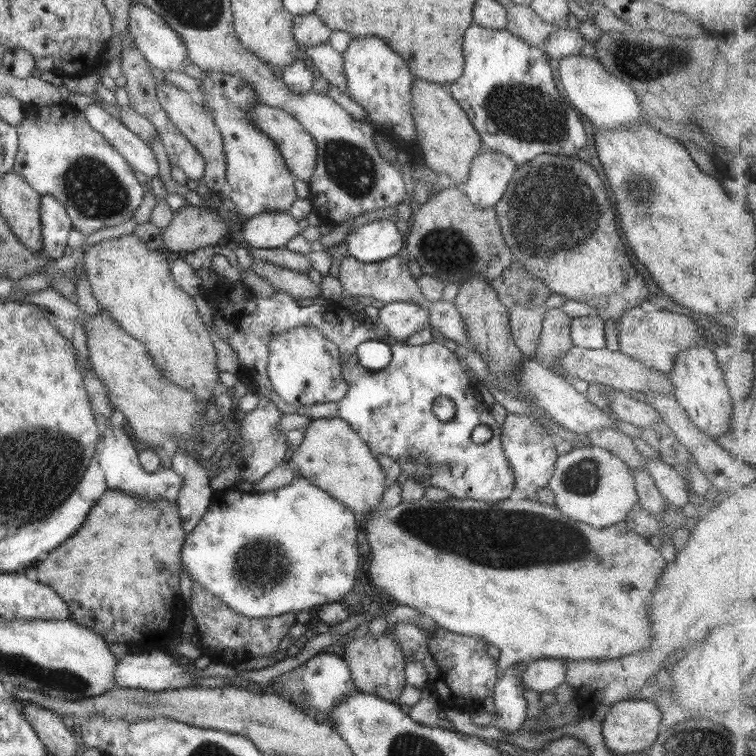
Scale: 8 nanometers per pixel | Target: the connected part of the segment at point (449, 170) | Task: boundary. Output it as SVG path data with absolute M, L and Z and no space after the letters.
M415 78L410 92L411 118L417 134L415 146L423 162L431 171L449 177L455 185L465 183L469 177L471 161L477 156L482 144L467 114L444 86Z

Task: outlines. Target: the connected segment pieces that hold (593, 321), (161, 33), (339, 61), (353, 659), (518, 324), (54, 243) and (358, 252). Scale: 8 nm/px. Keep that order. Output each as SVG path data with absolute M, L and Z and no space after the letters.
M594 314L571 319L569 338L573 347L600 349L605 347L604 321Z
M131 3L128 7L129 38L143 59L156 70L180 71L183 59L187 59L181 38L174 30L143 4Z
M324 43L307 47L306 54L317 71L319 71L320 76L328 81L331 87L339 90L341 93L346 93L347 86L343 73L343 59L339 52L336 52L327 43Z
M389 632L380 636L361 636L345 644L343 660L349 668L349 676L353 686L363 694L377 695L386 701L396 702L401 690L405 686L404 656L399 646L394 643Z
M551 293L539 307L513 305L508 309L508 324L515 346L525 358L533 358L539 343L542 318L549 308L560 308L566 302L564 297Z
M41 195L38 213L43 253L53 259L65 257L63 250L65 250L68 232L71 229L65 207L61 206L56 198Z
M389 218L357 227L344 238L348 256L362 263L379 262L397 255L404 239L394 226L394 219Z

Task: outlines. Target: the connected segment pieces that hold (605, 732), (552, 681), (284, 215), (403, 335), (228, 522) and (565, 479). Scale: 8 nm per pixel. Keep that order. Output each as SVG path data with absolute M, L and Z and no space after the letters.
M620 700L609 707L601 725L601 736L604 745L617 755L647 750L655 740L660 721L659 709L655 703L647 700Z
M541 658L526 665L519 679L523 682L522 686L540 695L565 682L565 669L567 666L563 659Z
M269 211L245 219L241 233L246 246L272 249L284 247L301 229L287 212Z
M390 302L379 308L375 323L381 328L382 335L405 341L428 326L427 311L415 303Z
M295 476L288 486L278 490L263 492L243 492L236 489L212 491L212 498L206 512L197 522L191 533L186 534L185 541L181 544L182 571L187 571L189 580L199 583L205 591L217 597L221 603L229 609L249 618L276 617L285 613L298 613L300 610L309 610L313 606L321 606L331 602L338 602L345 598L345 594L351 592L359 554L357 552L357 532L355 528L355 516L344 505L328 496L325 491L320 490L313 483L301 476Z
M593 446L575 447L556 458L546 488L554 495L554 507L564 516L595 529L603 529L624 522L638 502L629 469L608 450Z

